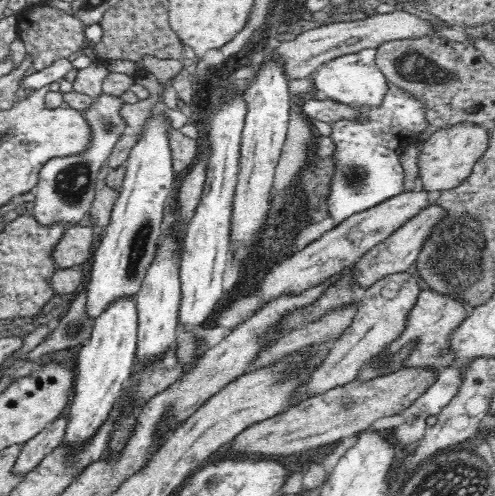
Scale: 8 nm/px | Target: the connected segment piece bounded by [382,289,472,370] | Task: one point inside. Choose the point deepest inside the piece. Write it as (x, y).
(435, 316)

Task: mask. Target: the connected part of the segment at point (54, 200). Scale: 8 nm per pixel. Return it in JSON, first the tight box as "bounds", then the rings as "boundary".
{"bounds":[33,91,128,224],"boundary":[[[102,91],[94,97],[86,110],[80,111],[90,129],[90,142],[84,152],[70,156],[56,156],[41,168],[38,182],[34,188],[35,199],[33,215],[42,224],[72,222],[76,224],[86,216],[92,199],[96,196],[101,168],[107,163],[118,140],[124,135],[128,124],[123,118],[124,98]]]}

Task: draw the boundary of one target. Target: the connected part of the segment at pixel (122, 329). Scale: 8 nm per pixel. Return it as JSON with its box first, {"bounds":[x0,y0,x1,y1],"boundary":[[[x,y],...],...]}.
{"bounds":[64,295,138,447],"boundary":[[[135,295],[117,296],[95,318],[90,343],[81,348],[78,354],[78,363],[75,366],[75,390],[70,407],[66,411],[69,416],[68,430],[64,434],[64,441],[70,447],[81,445],[92,433],[108,418],[108,413],[116,399],[122,396],[129,374],[133,371],[136,361],[136,348],[138,348],[138,309]]]}

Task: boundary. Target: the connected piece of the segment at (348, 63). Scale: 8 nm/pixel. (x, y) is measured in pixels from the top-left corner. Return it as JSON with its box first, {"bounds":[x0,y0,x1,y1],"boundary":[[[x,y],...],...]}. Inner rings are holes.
{"bounds":[314,48,386,105],"boundary":[[[366,48],[356,54],[339,56],[323,64],[314,72],[315,86],[319,92],[326,94],[329,99],[334,99],[344,104],[352,105],[377,105],[381,103],[386,92],[386,78],[383,72],[375,65],[376,49]]]}

